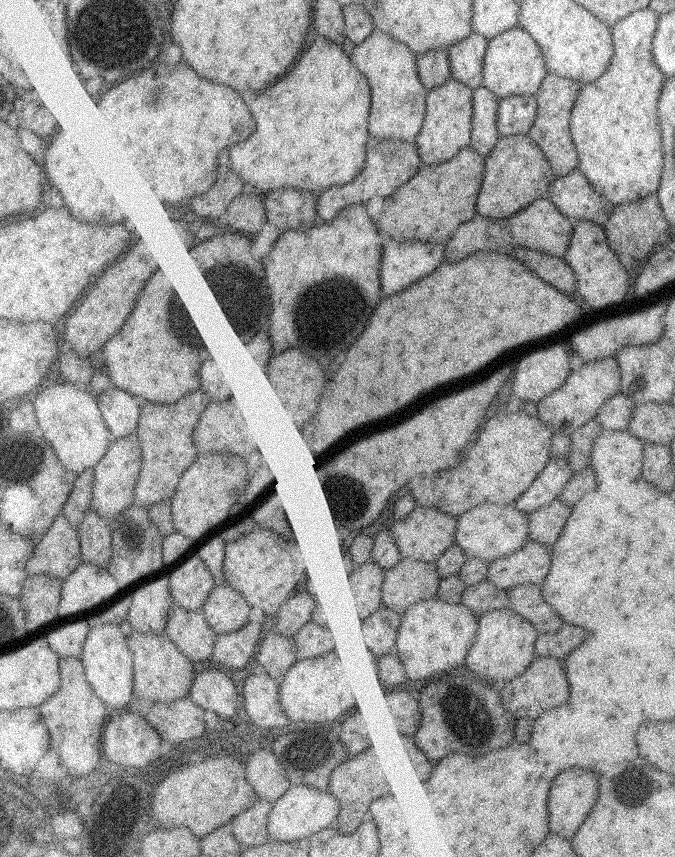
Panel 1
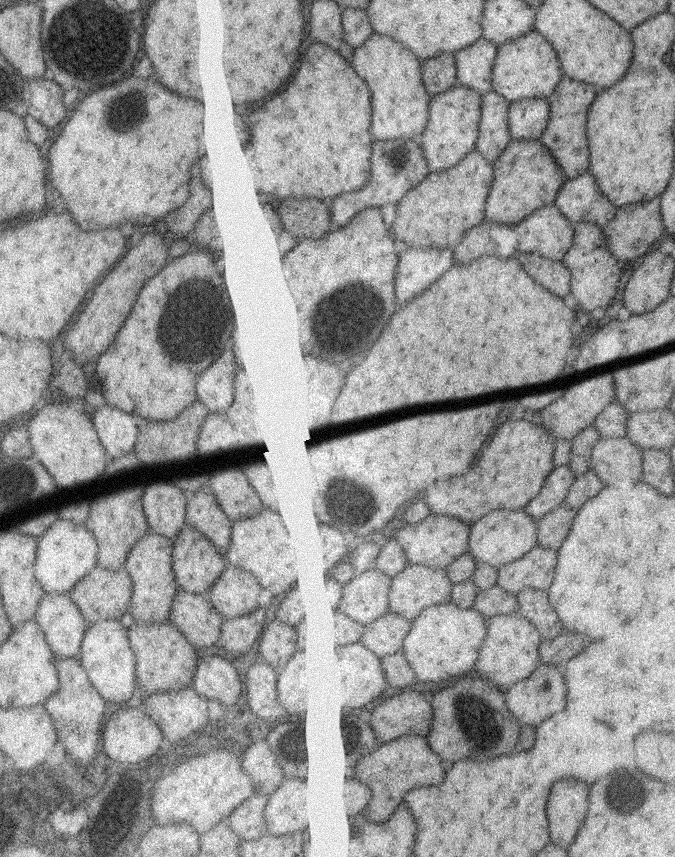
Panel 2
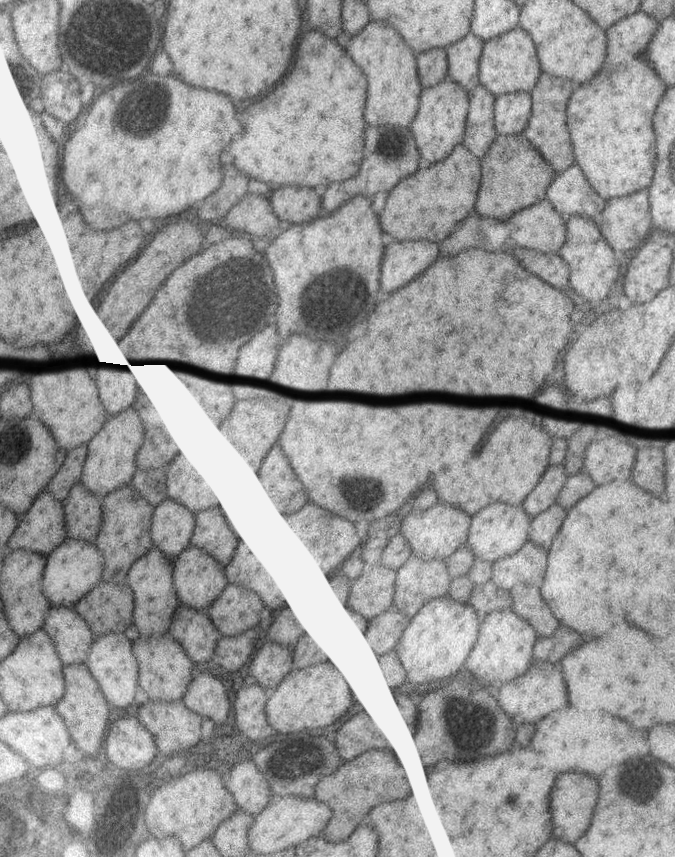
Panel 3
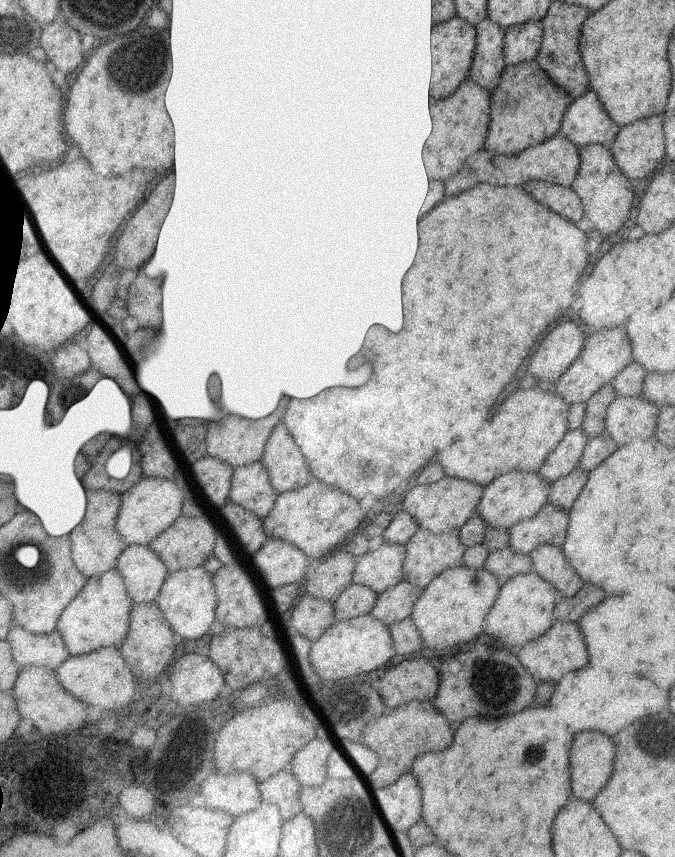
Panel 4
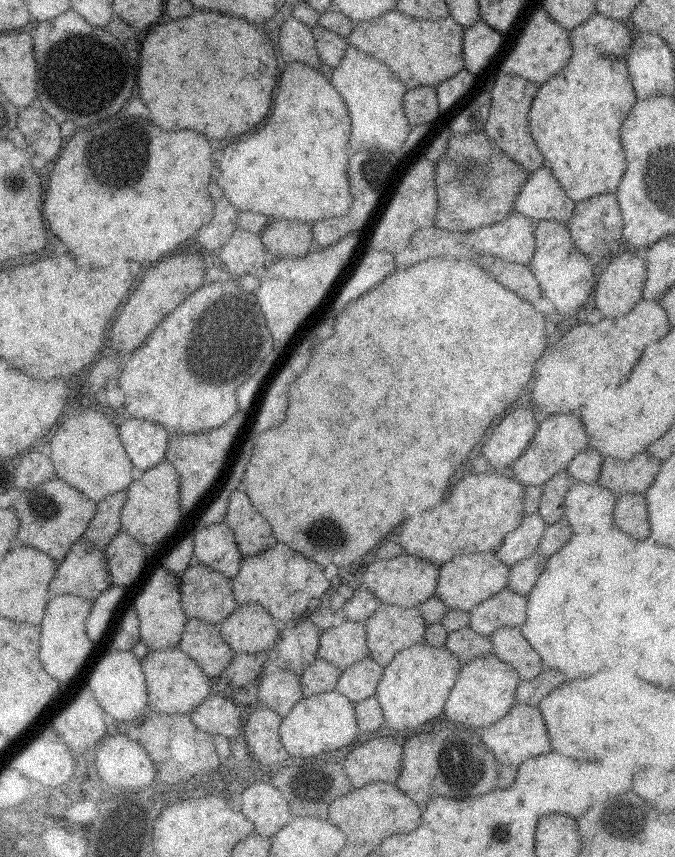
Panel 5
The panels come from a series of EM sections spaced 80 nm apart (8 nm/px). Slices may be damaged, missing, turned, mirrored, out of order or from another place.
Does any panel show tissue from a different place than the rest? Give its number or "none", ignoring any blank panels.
none

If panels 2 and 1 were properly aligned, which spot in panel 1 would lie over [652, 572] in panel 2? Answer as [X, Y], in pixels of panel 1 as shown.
[647, 571]

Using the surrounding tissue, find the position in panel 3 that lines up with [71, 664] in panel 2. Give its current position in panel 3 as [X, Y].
[78, 673]

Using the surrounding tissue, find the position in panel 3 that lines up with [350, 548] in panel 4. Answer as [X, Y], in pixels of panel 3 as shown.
[343, 573]

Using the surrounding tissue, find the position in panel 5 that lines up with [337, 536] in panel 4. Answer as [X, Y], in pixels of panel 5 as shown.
[304, 605]

